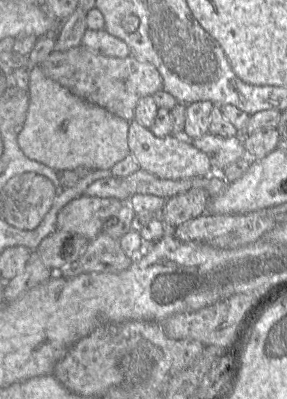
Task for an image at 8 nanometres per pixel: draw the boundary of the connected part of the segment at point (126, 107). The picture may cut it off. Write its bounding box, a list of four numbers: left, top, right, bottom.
[39,44,163,122]

